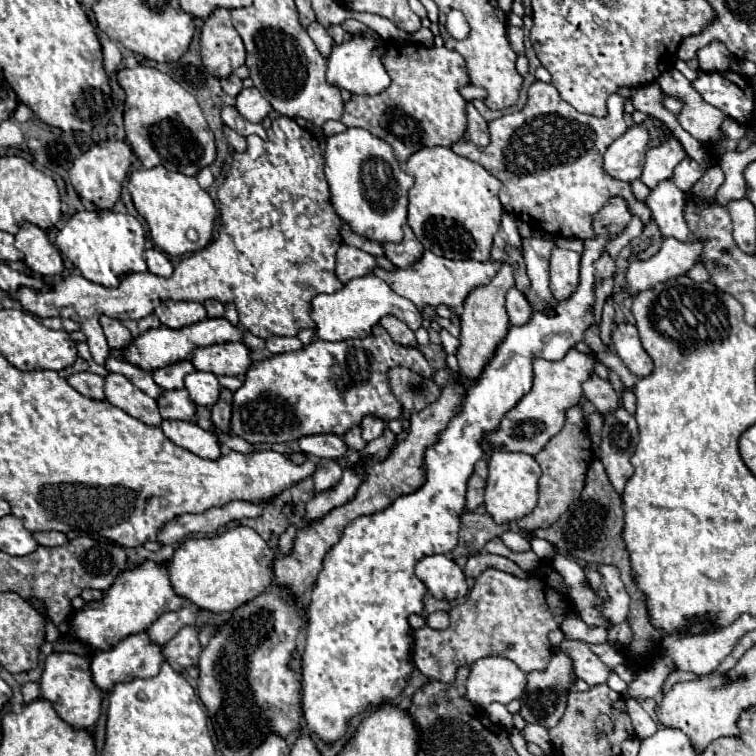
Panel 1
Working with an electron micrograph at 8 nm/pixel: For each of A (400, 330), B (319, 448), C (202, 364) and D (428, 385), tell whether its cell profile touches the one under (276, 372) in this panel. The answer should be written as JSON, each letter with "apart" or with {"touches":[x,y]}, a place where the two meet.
{"A":{"touches":[393,339]},"B":{"touches":[320,434]},"C":{"touches":[249,367]},"D":{"touches":[393,391]}}

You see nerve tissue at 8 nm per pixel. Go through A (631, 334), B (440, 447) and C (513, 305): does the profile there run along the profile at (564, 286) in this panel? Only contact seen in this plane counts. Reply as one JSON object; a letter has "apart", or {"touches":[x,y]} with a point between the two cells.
{"A":"apart","B":{"touches":[578,281]},"C":"apart"}

